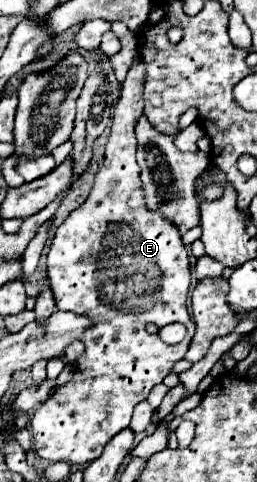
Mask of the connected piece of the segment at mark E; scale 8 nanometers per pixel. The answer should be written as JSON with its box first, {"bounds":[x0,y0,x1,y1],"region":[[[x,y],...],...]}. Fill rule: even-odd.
{"bounds":[30,56,194,464],"region":[[[136,56],[126,80],[122,82],[120,102],[114,108],[112,132],[106,144],[106,158],[96,172],[94,186],[88,200],[76,208],[56,230],[48,252],[48,280],[52,286],[54,302],[58,310],[88,316],[92,326],[80,336],[84,344],[84,354],[78,356],[74,366],[74,376],[68,384],[54,390],[54,394],[36,408],[30,432],[34,438],[34,450],[40,458],[48,462],[68,462],[68,464],[90,464],[96,460],[110,438],[120,430],[128,428],[132,410],[138,402],[148,398],[148,392],[160,384],[172,366],[182,360],[194,336],[194,322],[188,314],[188,288],[190,288],[190,262],[182,236],[160,214],[146,208],[140,166],[136,162],[136,136],[134,126],[142,116],[142,88],[144,88],[144,62]],[[182,322],[188,328],[186,338],[180,344],[164,344],[158,332],[146,332],[148,324],[158,328]]]}

